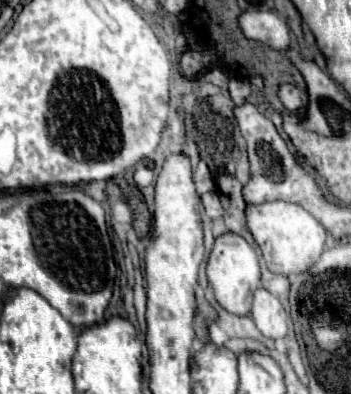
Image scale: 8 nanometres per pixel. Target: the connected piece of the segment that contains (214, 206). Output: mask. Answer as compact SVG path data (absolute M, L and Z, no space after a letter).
M206 192L202 194L202 204L204 204L204 210L210 218L218 218L222 216L222 204L220 204L220 198L216 192Z

